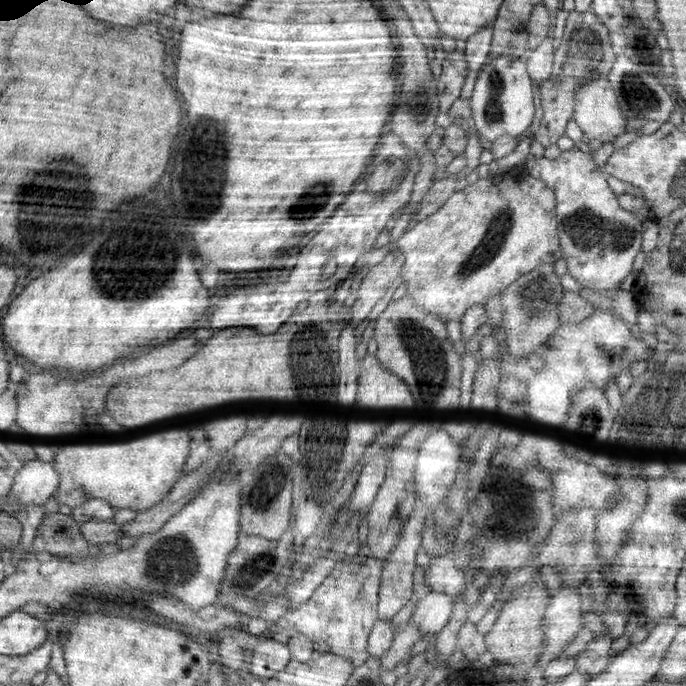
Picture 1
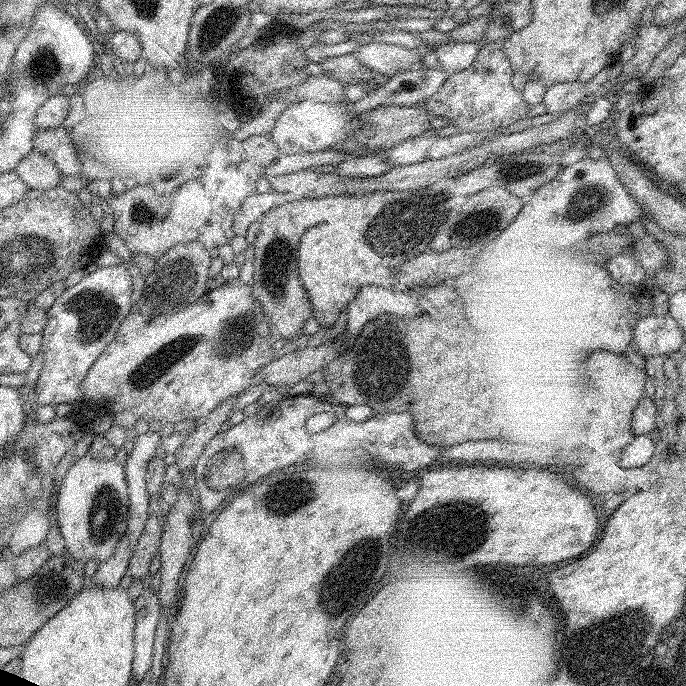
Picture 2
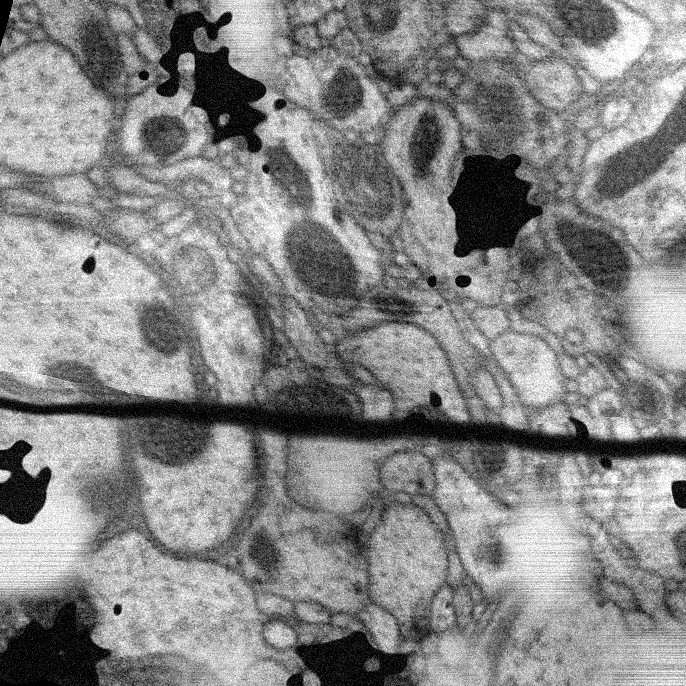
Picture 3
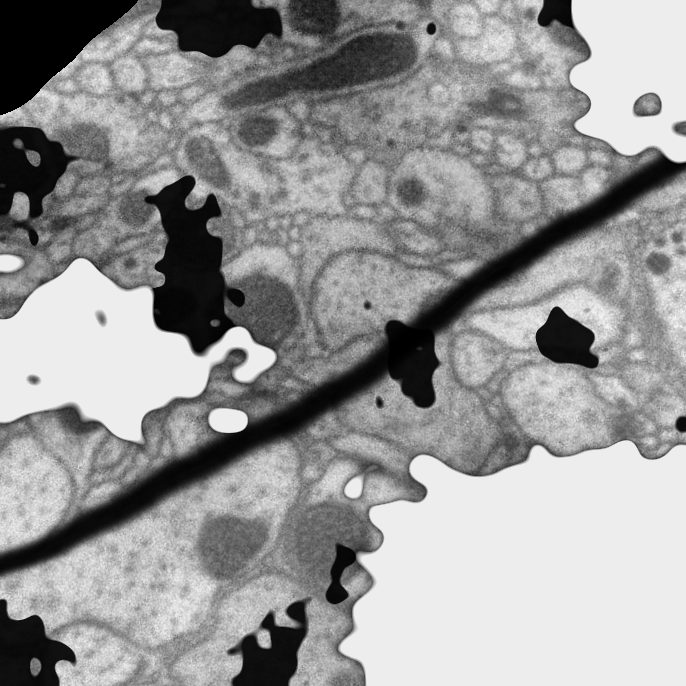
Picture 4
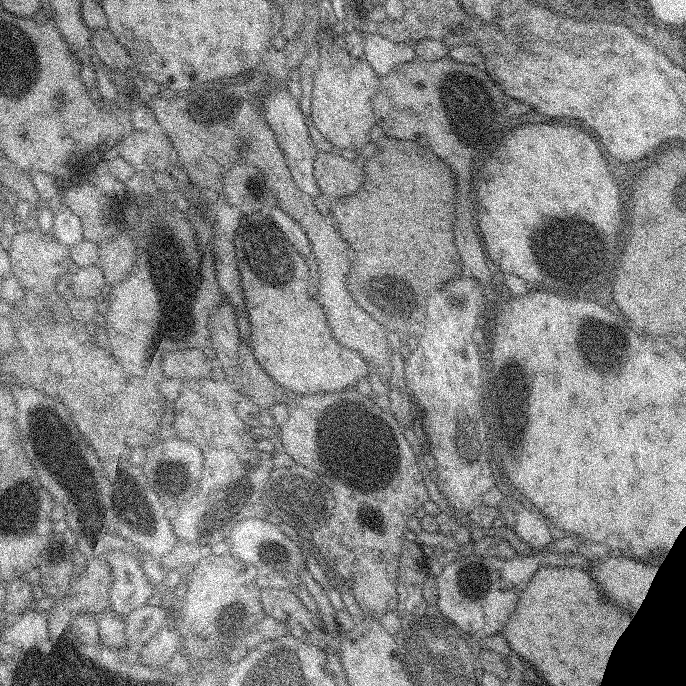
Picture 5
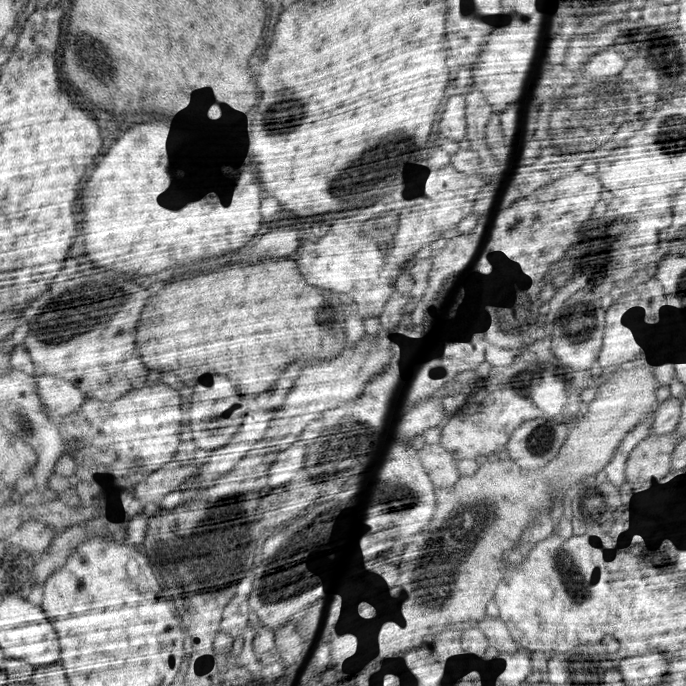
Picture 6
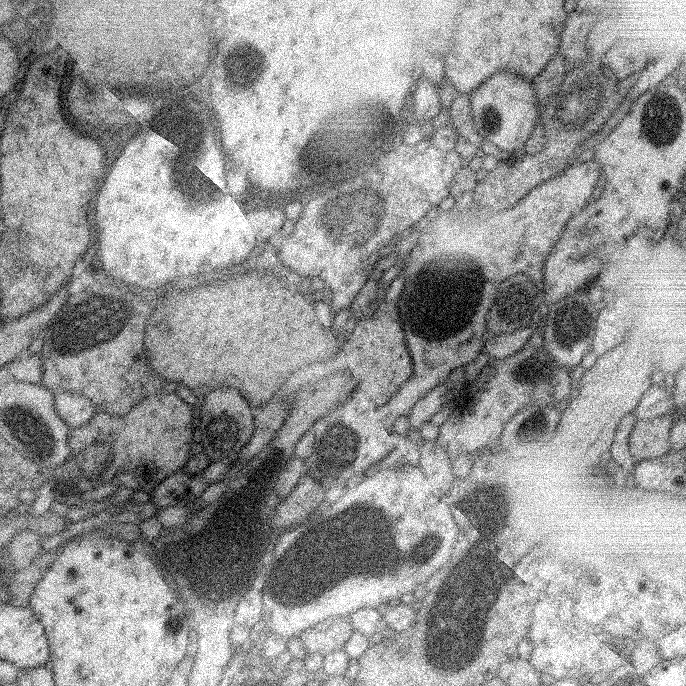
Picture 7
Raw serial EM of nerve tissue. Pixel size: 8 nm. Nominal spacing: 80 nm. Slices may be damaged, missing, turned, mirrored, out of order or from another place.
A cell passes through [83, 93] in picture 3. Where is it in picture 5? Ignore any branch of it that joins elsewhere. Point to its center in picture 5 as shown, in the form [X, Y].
[561, 624]

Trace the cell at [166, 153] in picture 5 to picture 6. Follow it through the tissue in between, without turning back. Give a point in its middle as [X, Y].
[234, 618]

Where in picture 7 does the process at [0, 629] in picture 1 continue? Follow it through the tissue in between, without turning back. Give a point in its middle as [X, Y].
[18, 635]

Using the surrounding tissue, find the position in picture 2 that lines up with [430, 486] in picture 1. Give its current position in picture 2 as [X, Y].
[307, 124]

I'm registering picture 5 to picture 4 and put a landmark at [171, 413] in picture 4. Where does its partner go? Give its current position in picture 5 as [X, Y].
[459, 503]

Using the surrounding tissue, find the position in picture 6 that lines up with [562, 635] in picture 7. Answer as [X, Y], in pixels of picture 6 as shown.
[524, 601]

